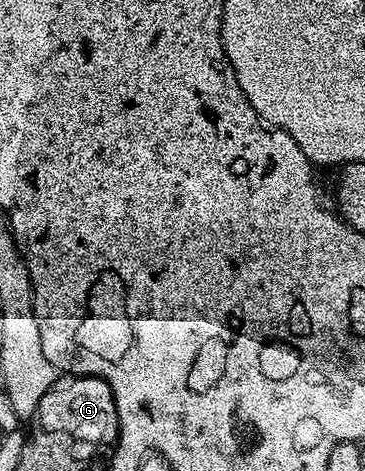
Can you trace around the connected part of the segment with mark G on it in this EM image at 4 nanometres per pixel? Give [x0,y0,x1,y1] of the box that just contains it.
[34,374,119,446]

